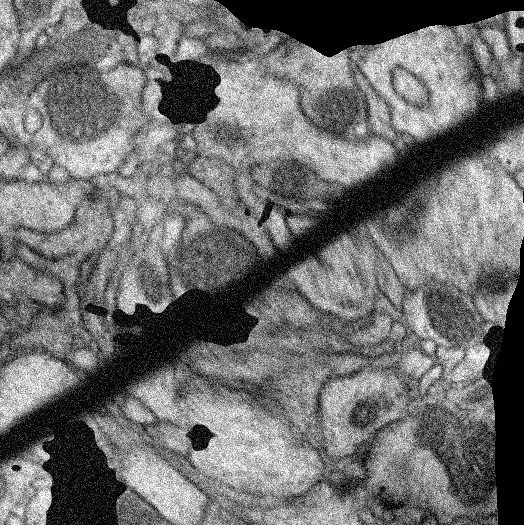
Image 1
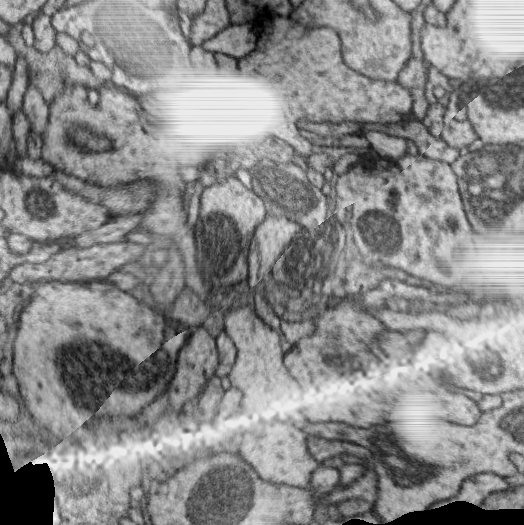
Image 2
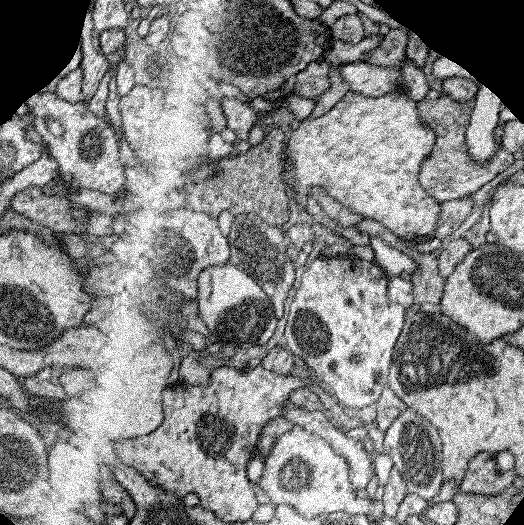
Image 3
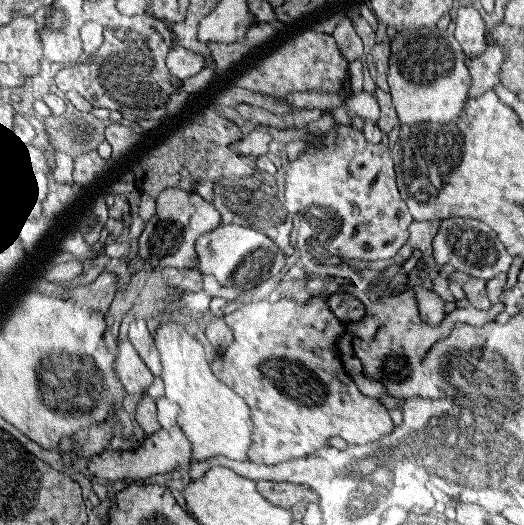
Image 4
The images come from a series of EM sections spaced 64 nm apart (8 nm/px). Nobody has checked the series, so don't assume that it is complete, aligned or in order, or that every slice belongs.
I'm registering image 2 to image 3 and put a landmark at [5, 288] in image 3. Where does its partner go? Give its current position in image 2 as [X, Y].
[75, 354]

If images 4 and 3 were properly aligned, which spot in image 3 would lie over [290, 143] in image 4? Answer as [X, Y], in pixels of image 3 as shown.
[322, 245]

